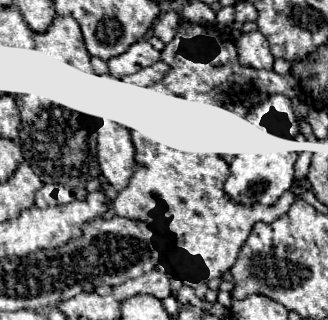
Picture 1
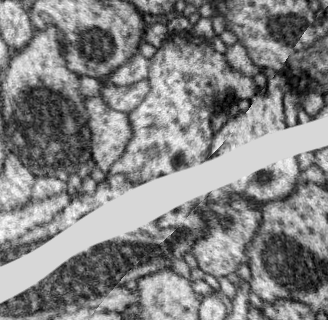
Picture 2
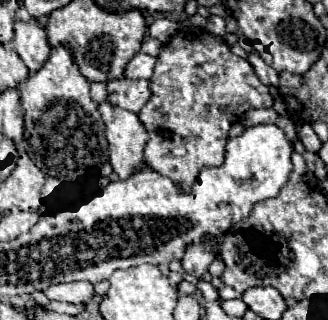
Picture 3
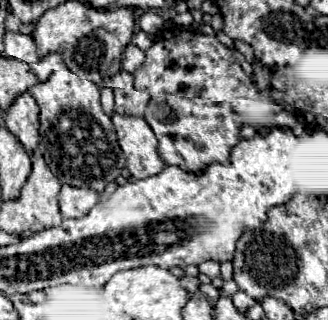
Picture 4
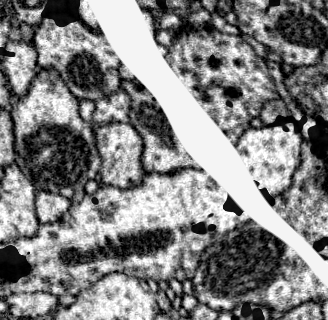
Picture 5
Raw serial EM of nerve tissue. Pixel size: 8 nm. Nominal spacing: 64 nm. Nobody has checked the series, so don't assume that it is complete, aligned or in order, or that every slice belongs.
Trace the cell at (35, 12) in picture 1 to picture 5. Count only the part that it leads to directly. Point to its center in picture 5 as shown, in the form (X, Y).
(21, 63)

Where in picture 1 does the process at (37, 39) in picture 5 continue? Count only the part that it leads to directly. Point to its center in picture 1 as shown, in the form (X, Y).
(109, 16)

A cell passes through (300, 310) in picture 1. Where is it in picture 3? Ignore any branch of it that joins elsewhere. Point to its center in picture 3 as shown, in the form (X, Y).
(301, 243)

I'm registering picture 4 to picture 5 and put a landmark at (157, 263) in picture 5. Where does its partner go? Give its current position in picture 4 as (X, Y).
(189, 251)

